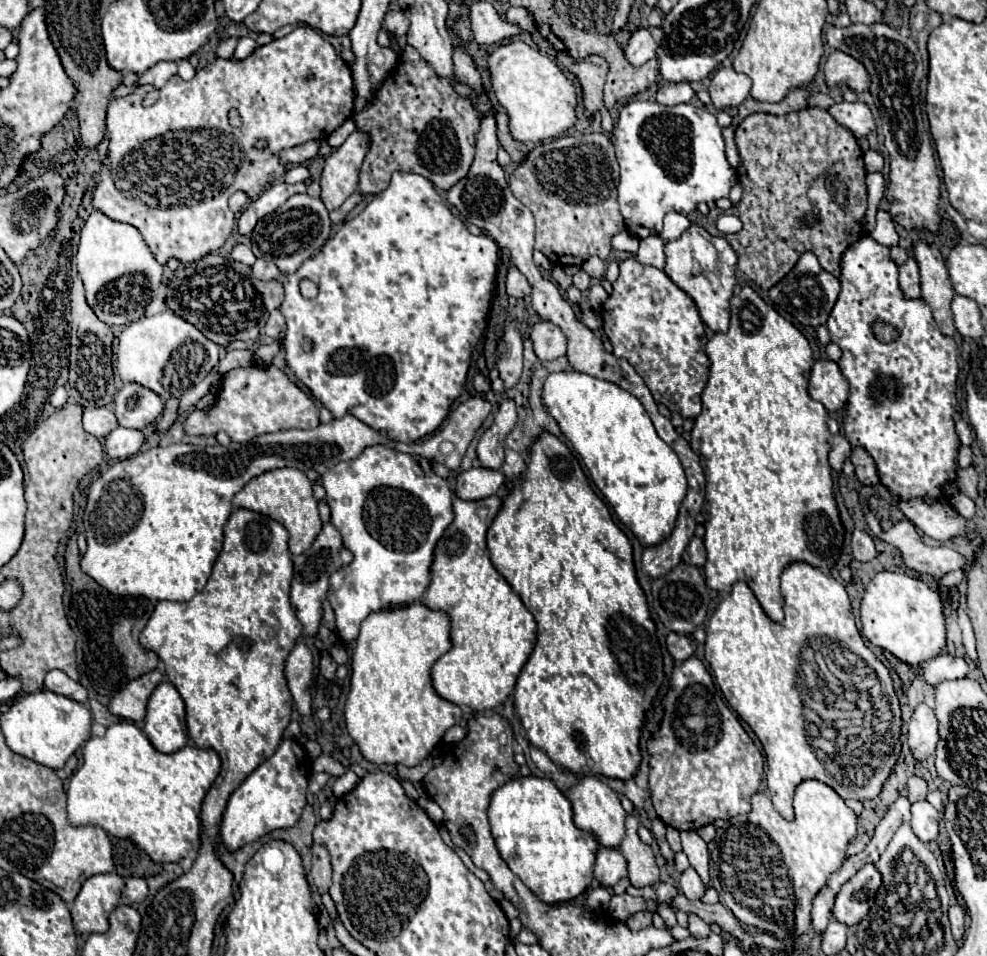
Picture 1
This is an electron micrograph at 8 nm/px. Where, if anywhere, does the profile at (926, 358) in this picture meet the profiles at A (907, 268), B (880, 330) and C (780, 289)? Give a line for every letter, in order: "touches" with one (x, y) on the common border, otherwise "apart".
A: touches (901, 290)
B: touches (890, 326)
C: touches (835, 302)

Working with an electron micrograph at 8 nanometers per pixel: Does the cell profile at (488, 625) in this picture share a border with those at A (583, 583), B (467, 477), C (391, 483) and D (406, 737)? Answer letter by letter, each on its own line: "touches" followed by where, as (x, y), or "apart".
A: touches (513, 591)
B: touches (475, 500)
C: touches (435, 546)
D: touches (440, 655)

